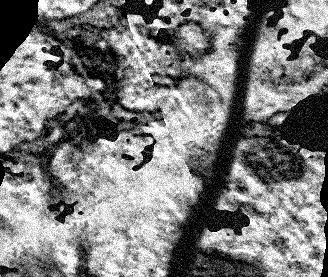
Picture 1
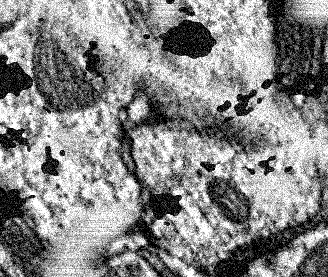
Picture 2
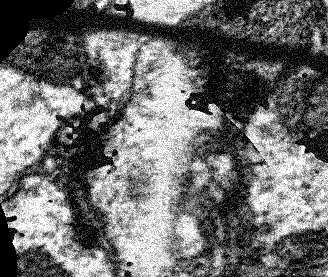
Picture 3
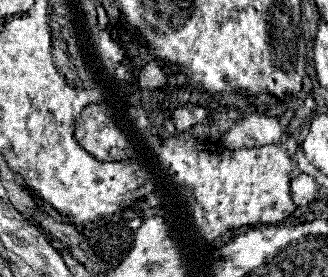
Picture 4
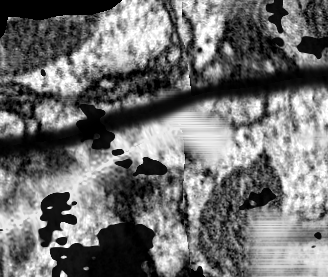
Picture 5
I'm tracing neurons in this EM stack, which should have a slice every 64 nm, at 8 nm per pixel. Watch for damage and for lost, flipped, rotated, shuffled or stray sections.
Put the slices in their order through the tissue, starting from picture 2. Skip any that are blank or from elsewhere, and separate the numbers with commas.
2, 1, 4, 3, 5

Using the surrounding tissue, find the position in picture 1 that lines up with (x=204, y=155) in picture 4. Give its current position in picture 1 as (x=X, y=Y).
(x=179, y=218)

